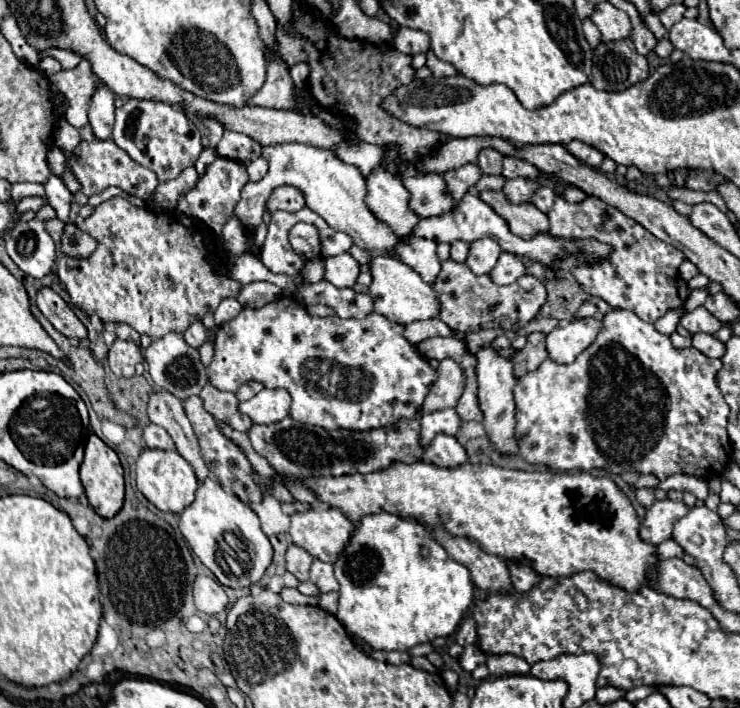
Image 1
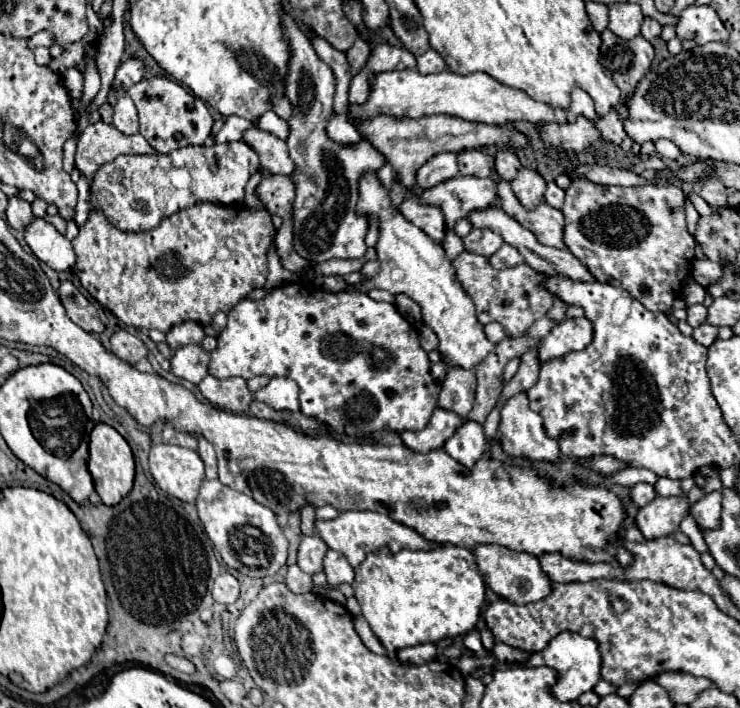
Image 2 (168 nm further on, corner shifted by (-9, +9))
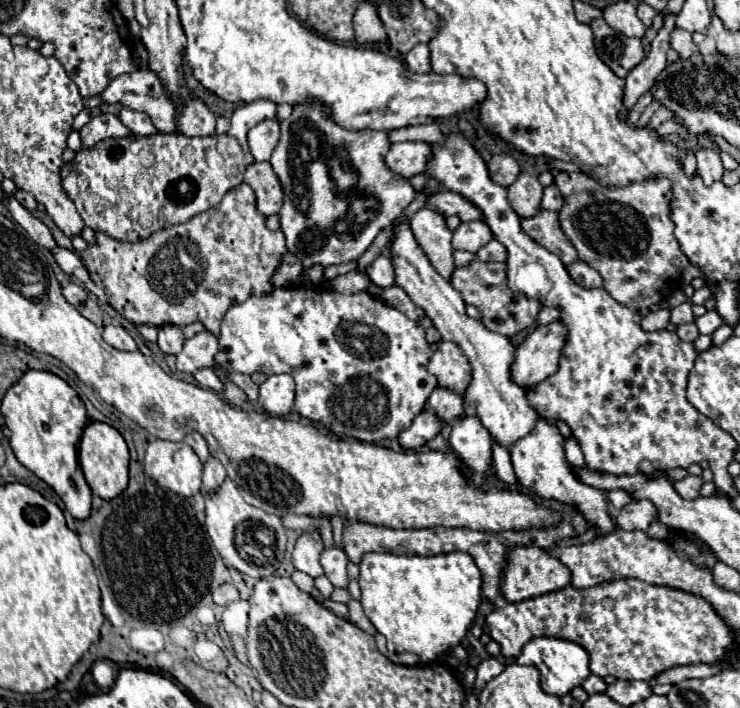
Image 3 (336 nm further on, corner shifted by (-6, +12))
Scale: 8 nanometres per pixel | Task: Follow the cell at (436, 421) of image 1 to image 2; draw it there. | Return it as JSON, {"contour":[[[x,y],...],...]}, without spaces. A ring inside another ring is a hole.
{"contour":[[[437,407],[423,431],[417,431],[417,433],[405,431],[401,435],[401,439],[409,449],[413,449],[417,453],[427,453],[433,449],[441,449],[443,443],[457,431],[457,427],[461,423],[463,423],[463,419],[459,415]]]}

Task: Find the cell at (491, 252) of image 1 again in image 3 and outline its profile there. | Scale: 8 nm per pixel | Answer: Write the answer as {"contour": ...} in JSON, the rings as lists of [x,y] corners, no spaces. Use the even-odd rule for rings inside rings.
{"contour":[[[472,220],[472,222],[464,222],[454,230],[454,238],[452,238],[452,246],[456,250],[468,250],[468,252],[478,252],[484,244],[488,244],[492,240],[492,230],[488,228],[488,224],[480,222],[480,220]]]}

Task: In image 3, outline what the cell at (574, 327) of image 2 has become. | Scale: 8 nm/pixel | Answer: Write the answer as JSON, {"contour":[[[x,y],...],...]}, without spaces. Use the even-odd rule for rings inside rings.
{"contour":[[[562,320],[538,326],[530,336],[518,344],[512,364],[512,380],[522,388],[532,388],[552,376],[560,362],[568,326]]]}

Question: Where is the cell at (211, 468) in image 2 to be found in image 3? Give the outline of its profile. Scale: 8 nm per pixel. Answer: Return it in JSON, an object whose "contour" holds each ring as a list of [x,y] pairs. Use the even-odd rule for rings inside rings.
{"contour":[[[210,456],[206,462],[204,462],[204,476],[202,476],[202,492],[212,492],[216,490],[226,478],[226,470],[224,466],[220,464],[220,460],[216,460],[214,456]]]}

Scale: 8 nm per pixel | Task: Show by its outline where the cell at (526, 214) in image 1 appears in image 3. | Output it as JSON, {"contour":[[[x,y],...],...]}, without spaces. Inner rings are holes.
{"contour":[[[542,208],[536,216],[522,218],[520,224],[532,240],[536,240],[540,246],[550,250],[552,254],[556,254],[566,266],[578,260],[576,250],[572,248],[570,240],[564,236],[564,232],[560,228],[558,212],[548,212]]]}

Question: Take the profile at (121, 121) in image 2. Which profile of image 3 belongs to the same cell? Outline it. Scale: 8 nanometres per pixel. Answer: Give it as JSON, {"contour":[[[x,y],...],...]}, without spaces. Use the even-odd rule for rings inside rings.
{"contour":[[[122,108],[122,112],[120,112],[118,118],[120,118],[120,122],[122,122],[124,126],[128,126],[128,128],[132,130],[132,134],[136,134],[136,136],[150,136],[150,134],[156,132],[156,128],[152,126],[150,118],[148,118],[144,112],[136,112],[136,110],[132,110],[132,108]]]}

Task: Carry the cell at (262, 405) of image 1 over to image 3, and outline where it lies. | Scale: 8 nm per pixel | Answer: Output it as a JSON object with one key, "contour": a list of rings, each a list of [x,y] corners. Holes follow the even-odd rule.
{"contour":[[[288,374],[268,376],[260,384],[260,406],[274,416],[286,416],[294,408],[294,380]]]}

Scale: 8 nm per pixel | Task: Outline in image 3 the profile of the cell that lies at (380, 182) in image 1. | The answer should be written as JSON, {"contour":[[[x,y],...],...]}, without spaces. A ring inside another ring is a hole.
{"contour":[[[424,206],[420,208],[410,220],[408,220],[420,248],[432,260],[432,266],[440,276],[450,280],[454,270],[452,260],[452,230],[446,226],[446,216],[440,216],[440,212],[432,212],[432,208]]]}

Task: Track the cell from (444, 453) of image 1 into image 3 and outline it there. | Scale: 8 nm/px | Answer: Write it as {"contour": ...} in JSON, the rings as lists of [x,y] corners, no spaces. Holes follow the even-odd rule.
{"contour":[[[464,416],[452,426],[450,448],[468,464],[474,472],[488,472],[492,466],[492,436],[482,426],[478,416]]]}

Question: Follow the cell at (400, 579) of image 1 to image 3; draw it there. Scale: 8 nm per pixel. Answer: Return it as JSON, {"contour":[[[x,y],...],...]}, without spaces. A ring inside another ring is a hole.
{"contour":[[[384,552],[364,554],[358,584],[362,590],[360,604],[374,628],[386,638],[388,648],[392,652],[414,652],[424,664],[434,662],[444,650],[456,646],[466,636],[482,598],[482,574],[466,552],[438,556],[396,556]]]}

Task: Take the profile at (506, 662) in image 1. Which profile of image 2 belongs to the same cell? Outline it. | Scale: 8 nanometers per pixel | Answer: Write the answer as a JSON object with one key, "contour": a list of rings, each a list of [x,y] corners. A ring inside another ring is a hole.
{"contour":[[[497,643],[491,651],[499,661],[507,661],[507,663],[519,663],[519,661],[525,661],[529,655],[525,651],[515,651],[511,647],[507,647],[505,643]]]}

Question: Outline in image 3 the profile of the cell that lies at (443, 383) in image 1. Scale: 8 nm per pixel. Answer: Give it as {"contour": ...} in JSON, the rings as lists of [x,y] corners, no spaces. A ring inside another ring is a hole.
{"contour":[[[438,386],[430,394],[426,402],[426,410],[446,422],[452,422],[464,414],[464,396],[460,392],[452,392],[450,388]]]}

